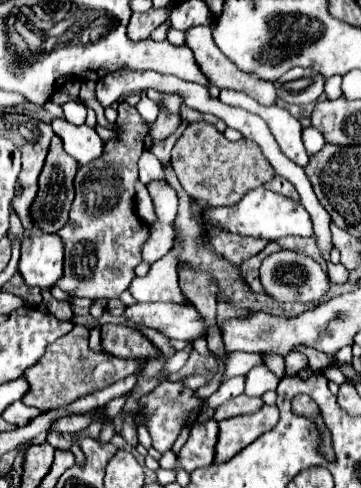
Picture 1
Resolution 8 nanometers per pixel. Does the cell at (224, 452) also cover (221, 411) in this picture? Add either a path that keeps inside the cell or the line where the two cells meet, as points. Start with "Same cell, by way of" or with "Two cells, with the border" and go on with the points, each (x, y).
Two cells, with the border (218, 423), (222, 420), (235, 418), (236, 416), (253, 414), (266, 405)

